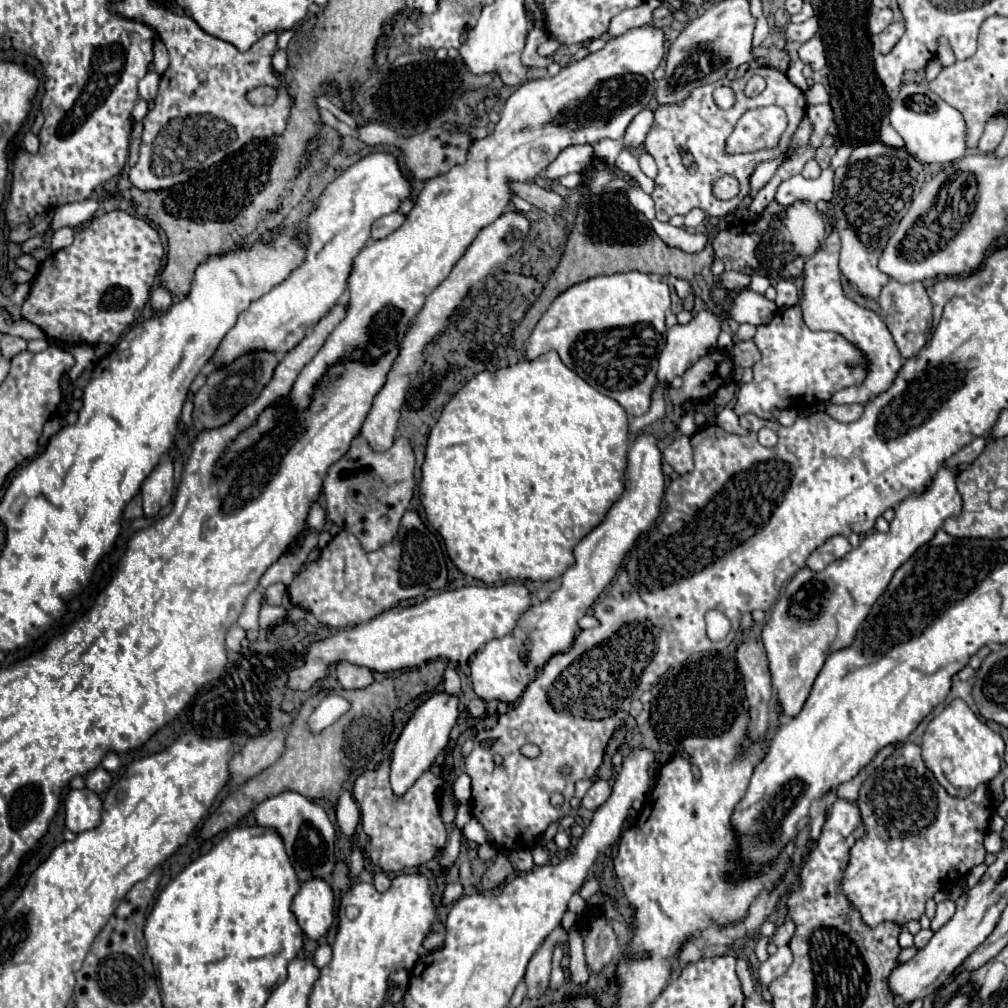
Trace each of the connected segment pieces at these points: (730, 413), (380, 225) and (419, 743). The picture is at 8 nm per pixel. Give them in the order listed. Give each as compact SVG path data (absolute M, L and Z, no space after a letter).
M728 406L722 408L722 410L718 412L716 424L718 424L720 428L724 428L726 432L742 432L742 428L740 428L740 424L738 424L736 412L734 412L732 408L728 408Z
M392 212L392 214L388 214L388 216L382 216L382 218L376 220L374 226L372 226L372 240L380 240L380 238L390 236L396 228L402 226L404 220L406 220L406 216L402 216L400 212Z
M434 694L430 700L426 700L422 706L416 708L412 714L410 722L402 730L394 754L392 754L392 764L390 764L390 786L396 796L402 796L408 792L408 788L424 774L430 770L430 766L436 762L436 758L442 754L450 740L450 730L454 728L458 718L458 698L448 696L448 694Z

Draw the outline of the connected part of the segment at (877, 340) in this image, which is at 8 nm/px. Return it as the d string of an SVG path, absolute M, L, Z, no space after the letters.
M828 208L828 220L830 220L832 232L826 238L826 242L816 250L816 254L812 254L806 262L804 294L798 304L802 306L804 322L808 324L810 330L828 330L828 332L842 334L848 342L852 342L852 346L860 348L860 352L864 352L864 356L868 356L868 376L866 376L864 384L856 384L852 388L842 390L838 396L832 396L830 400L818 404L816 410L826 410L828 404L854 404L854 402L866 404L872 396L878 396L880 392L886 392L890 388L900 366L904 364L904 358L900 356L900 352L892 340L892 334L888 332L888 328L880 320L880 316L868 308L858 306L854 300L848 300L844 296L842 284L840 284L840 268L838 268L840 236L838 236L838 226L836 226L832 208Z

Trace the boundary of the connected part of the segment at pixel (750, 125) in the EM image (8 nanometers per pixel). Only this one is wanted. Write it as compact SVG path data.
M766 106L748 110L728 136L724 152L740 154L740 152L756 152L764 148L776 148L784 128L788 124L786 112L778 106Z

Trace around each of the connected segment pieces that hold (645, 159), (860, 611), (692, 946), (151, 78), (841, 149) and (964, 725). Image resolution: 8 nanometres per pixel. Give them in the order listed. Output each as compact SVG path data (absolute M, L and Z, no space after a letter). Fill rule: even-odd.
M642 154L642 156L640 156L640 168L642 168L642 172L644 172L646 176L650 176L650 178L656 178L656 174L658 174L656 162L654 162L654 158L652 158L650 154Z
M942 466L924 492L904 498L890 522L890 532L868 534L856 550L834 560L822 572L812 572L808 566L796 572L784 594L772 608L772 614L762 630L762 642L768 652L772 686L782 704L784 716L796 716L822 670L830 652L850 646L872 604L886 590L892 574L942 528L948 516L958 516L962 500L956 490L956 470Z
M686 942L684 948L680 950L682 962L698 962L700 958L702 958L702 950L696 946L696 942Z
M148 72L148 74L140 80L140 84L138 84L140 98L144 98L144 100L148 100L148 102L154 100L156 94L158 94L158 82L160 82L160 74Z
M842 144L837 148L836 154L831 159L830 167L836 170L839 167L846 166L850 159L853 148L848 144Z
M954 700L928 724L922 736L922 758L940 784L944 784L946 776L946 780L958 788L958 796L968 796L976 790L976 786L988 784L1000 772L1004 740L998 732L990 730L964 700Z

